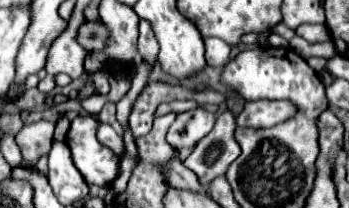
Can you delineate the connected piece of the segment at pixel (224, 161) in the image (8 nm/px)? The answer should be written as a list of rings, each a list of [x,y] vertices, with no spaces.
[[[224,110],[218,118],[214,128],[202,138],[192,154],[182,162],[186,168],[190,168],[202,184],[208,184],[212,178],[226,174],[226,168],[232,164],[232,160],[238,158],[240,146],[234,138],[236,130],[236,118],[230,110]]]

